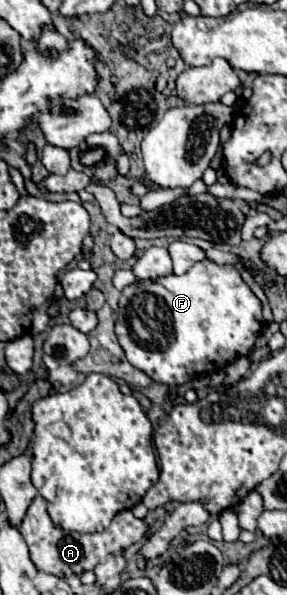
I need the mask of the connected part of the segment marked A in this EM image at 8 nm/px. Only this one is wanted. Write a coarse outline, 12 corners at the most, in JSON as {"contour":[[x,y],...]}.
{"contour":[[37,495],[19,525],[31,561],[57,577],[91,571],[147,535],[121,511],[93,535],[51,523]]}

